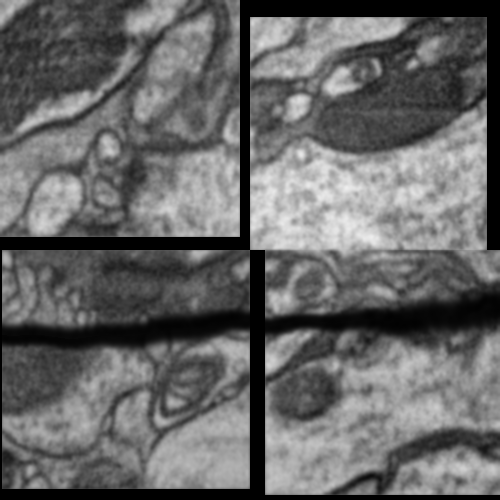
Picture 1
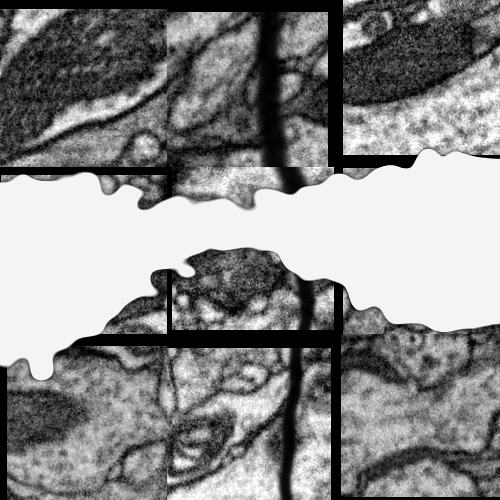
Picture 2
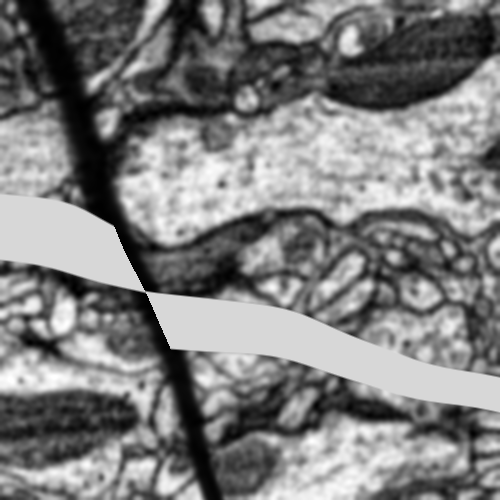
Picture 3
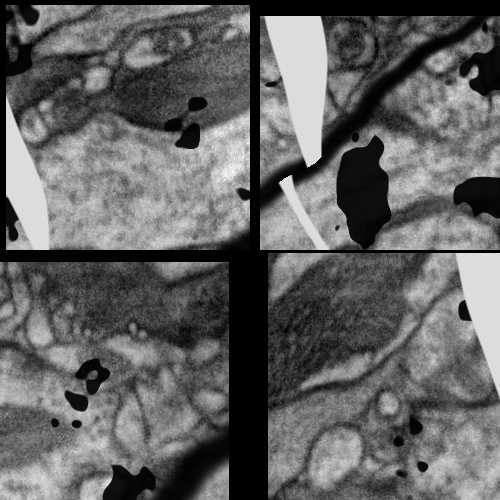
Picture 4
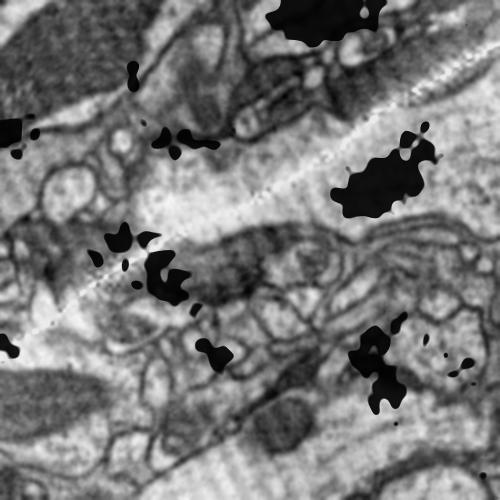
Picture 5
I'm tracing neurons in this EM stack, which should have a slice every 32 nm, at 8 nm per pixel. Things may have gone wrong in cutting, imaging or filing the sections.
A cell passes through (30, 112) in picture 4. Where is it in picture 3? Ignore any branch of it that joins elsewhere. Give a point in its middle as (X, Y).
(247, 101)

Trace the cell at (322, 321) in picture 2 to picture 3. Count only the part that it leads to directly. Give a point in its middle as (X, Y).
(354, 263)

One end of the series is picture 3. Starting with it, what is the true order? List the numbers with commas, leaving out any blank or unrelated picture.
3, 5, 4, 1, 2

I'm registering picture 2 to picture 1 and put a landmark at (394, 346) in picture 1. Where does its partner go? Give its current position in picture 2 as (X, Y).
(364, 381)

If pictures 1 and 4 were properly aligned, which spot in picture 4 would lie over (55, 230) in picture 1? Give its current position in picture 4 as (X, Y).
(334, 485)

